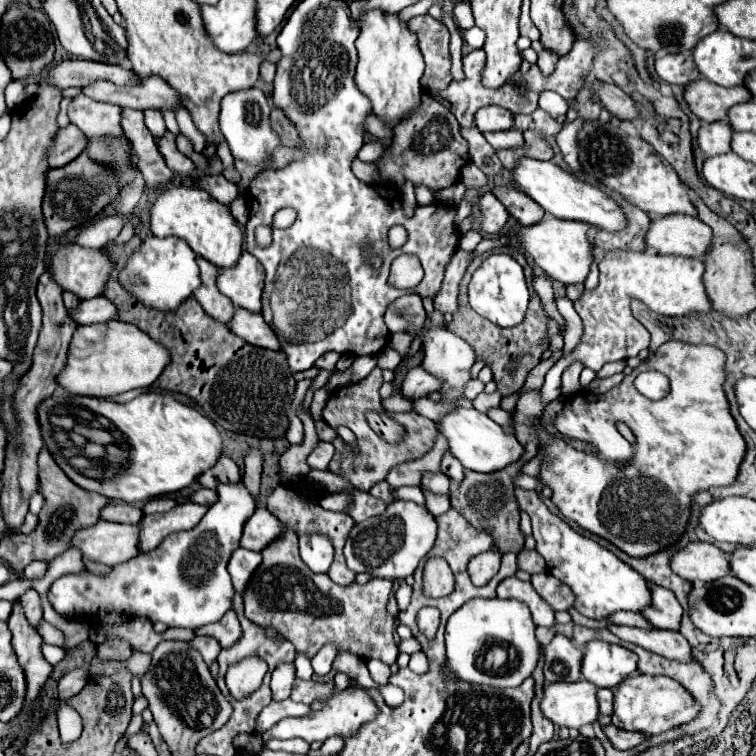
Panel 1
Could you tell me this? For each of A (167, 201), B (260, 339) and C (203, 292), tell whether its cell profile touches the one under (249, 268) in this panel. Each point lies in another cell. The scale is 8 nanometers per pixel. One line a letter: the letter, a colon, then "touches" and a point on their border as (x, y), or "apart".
A: touches (235, 262)
B: touches (247, 309)
C: touches (221, 292)

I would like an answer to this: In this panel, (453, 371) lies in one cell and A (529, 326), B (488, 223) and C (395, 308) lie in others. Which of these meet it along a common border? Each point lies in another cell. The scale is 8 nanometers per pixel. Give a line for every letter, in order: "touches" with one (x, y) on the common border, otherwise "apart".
A: touches (463, 339)
B: apart
C: touches (419, 326)

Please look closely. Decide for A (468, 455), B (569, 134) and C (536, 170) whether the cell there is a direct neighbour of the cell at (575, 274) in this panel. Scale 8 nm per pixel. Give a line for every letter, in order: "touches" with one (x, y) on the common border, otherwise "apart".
A: apart
B: apart
C: touches (569, 219)

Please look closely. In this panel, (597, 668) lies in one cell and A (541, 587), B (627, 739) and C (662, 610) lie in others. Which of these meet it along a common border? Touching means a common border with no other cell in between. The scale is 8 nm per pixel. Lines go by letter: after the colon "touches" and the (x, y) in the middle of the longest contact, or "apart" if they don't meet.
A: apart
B: apart
C: apart

